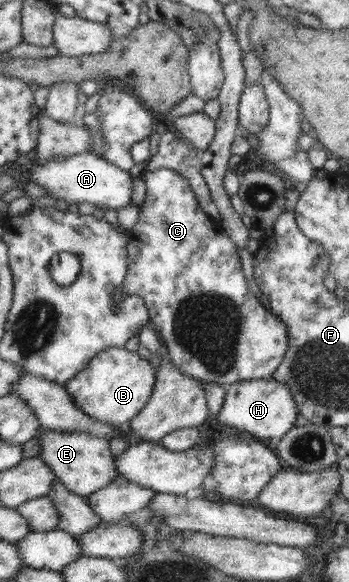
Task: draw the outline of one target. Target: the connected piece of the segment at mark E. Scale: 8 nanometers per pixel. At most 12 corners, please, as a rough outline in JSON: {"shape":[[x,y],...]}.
{"shape":[[40,428],[39,456],[72,493],[120,476],[109,441]]}

